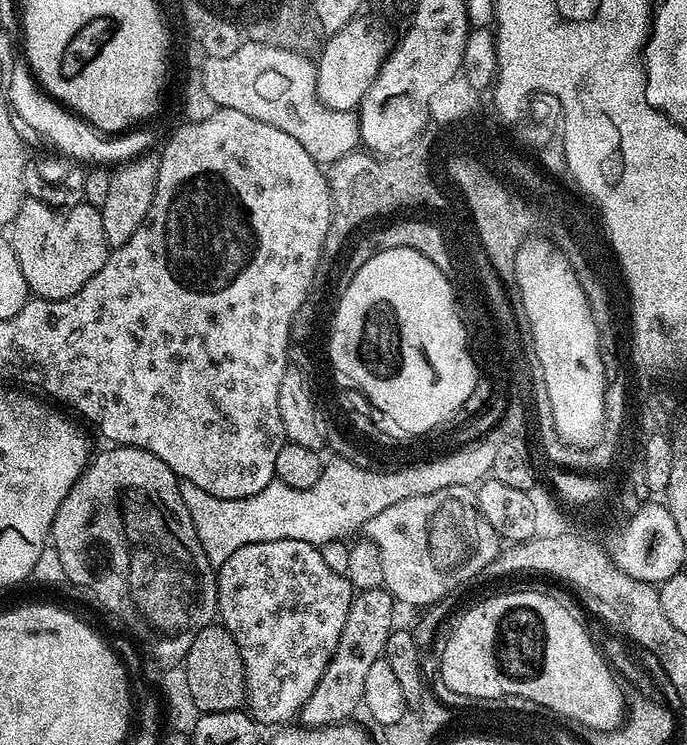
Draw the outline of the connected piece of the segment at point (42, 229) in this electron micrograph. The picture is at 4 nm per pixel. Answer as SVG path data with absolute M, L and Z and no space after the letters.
M26 198L10 225L10 239L14 254L18 254L18 266L22 266L22 278L26 278L29 293L41 300L61 300L78 294L108 260L110 245L106 242L106 230L102 230L100 209L83 202L72 203L69 208L51 208L51 203Z

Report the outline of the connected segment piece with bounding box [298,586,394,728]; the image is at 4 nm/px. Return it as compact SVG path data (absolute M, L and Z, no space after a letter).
M381 586L365 592L357 591L352 598L350 614L346 614L346 624L338 638L334 654L328 660L324 673L318 678L318 684L304 705L298 711L301 725L310 728L324 728L327 724L339 724L347 721L355 708L361 707L366 686L366 674L374 662L384 655L386 638L394 627L392 621L394 601L388 589Z

